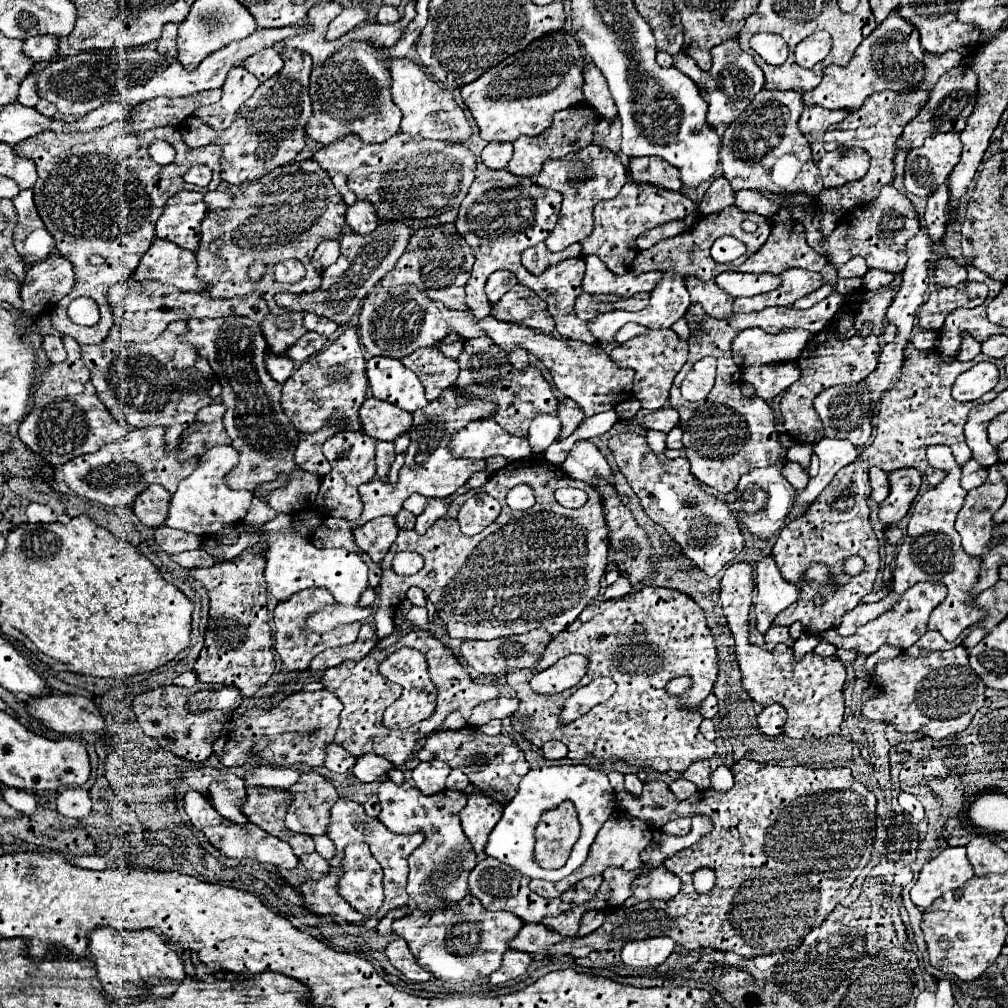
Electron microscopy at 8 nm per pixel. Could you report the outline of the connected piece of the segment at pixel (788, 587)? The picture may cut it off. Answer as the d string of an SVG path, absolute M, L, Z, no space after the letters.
M772 556L760 558L756 566L756 588L756 628L764 634L774 622L774 618L798 600L800 592L796 584L790 584L780 576Z

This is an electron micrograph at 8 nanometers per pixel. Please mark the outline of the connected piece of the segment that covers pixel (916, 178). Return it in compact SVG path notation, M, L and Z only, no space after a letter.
M958 132L930 134L920 148L908 152L904 188L916 196L930 196L946 182L952 168L958 164L962 142Z

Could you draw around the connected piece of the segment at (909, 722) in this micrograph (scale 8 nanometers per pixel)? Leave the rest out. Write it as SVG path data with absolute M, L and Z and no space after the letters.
M960 644L952 650L934 650L928 656L914 658L898 654L892 660L878 662L874 672L880 694L864 702L862 714L868 720L884 720L900 732L922 732L934 740L958 734L968 728L972 716L984 706L986 686L968 666L968 652Z

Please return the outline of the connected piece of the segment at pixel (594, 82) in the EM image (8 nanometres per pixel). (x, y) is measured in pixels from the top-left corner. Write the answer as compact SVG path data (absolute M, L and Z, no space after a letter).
M588 66L586 68L586 76L584 76L584 96L586 96L586 102L590 106L594 106L596 112L602 118L606 118L610 122L616 118L618 112L616 112L614 100L610 98L606 80L602 78L602 72L596 66Z

